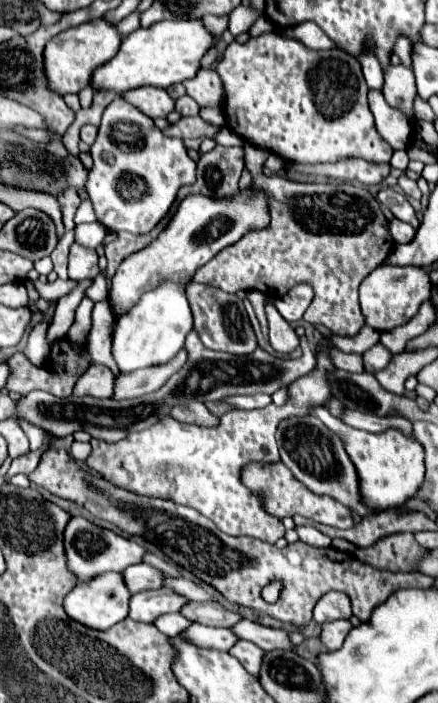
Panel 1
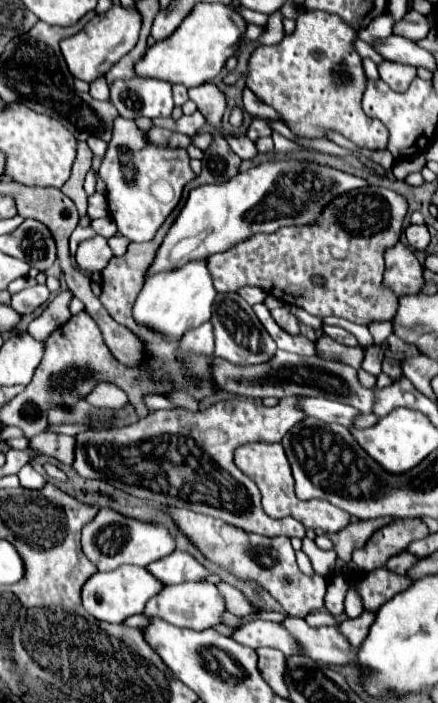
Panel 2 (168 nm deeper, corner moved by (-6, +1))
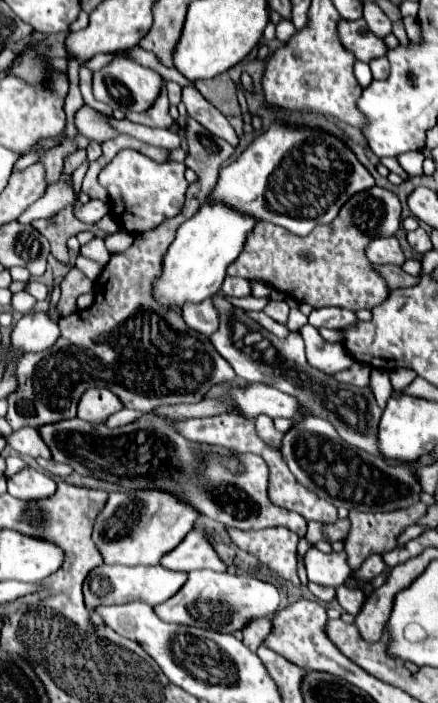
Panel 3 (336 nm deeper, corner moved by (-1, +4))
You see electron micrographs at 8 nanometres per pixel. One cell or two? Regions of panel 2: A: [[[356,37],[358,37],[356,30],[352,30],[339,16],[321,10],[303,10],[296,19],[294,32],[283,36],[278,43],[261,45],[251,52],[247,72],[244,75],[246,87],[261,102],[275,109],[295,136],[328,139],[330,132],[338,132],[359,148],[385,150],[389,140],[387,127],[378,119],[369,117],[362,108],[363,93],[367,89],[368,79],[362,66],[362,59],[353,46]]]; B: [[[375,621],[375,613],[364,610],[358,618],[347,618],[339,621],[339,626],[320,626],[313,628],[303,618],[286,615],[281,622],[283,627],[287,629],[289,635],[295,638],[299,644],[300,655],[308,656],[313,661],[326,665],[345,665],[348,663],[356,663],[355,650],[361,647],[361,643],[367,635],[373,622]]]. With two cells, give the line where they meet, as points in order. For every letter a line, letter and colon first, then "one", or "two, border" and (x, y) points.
A: one
B: two, border (338, 627), (338, 631), (346, 638), (354, 650)

